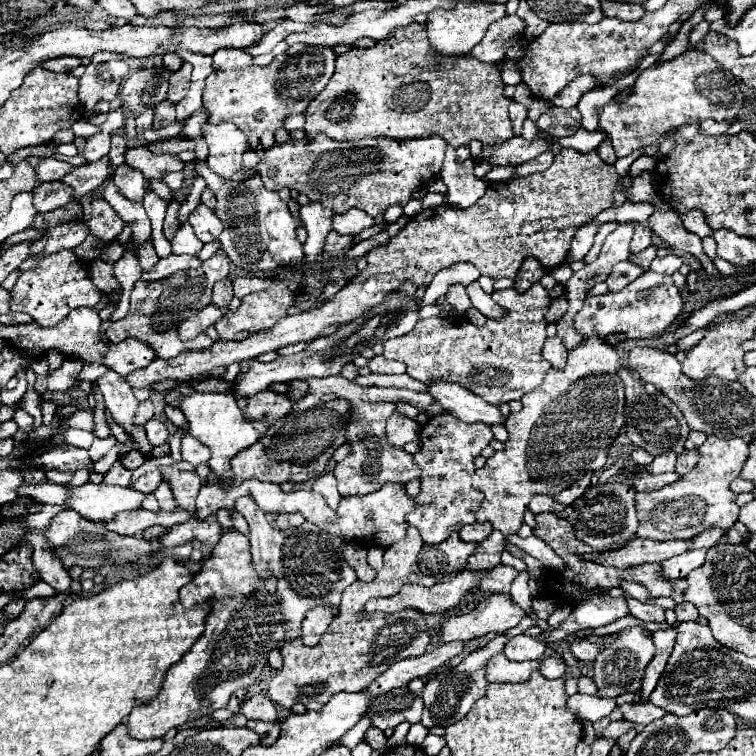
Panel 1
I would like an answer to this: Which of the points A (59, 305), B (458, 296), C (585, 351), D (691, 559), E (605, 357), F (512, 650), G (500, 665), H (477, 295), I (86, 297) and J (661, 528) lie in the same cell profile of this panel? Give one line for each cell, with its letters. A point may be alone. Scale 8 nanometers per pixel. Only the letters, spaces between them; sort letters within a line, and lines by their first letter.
A I
B
C E
D
F
G
H
J

